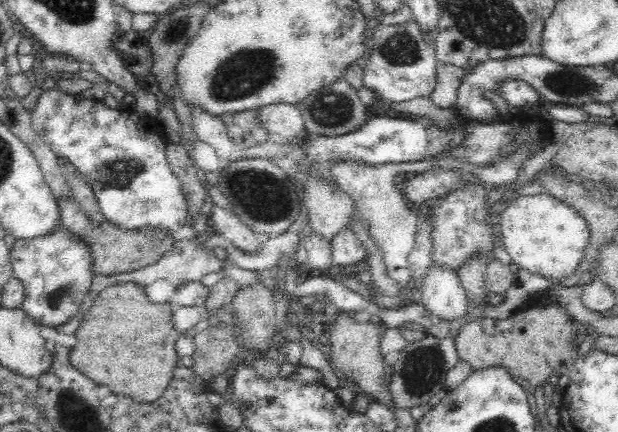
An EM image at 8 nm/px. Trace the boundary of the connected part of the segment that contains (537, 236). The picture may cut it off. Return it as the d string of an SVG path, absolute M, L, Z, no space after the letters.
M547 191L510 200L499 216L499 233L513 267L552 278L552 283L575 270L589 238L584 218Z

